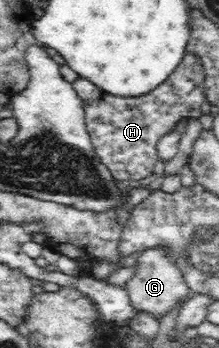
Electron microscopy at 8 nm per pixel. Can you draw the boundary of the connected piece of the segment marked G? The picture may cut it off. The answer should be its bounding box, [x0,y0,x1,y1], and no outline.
[123,247,195,319]

